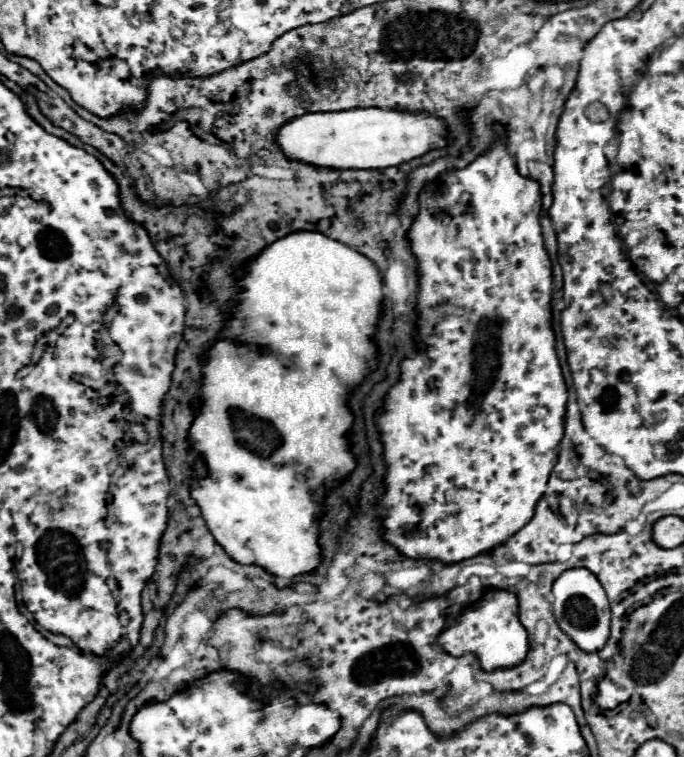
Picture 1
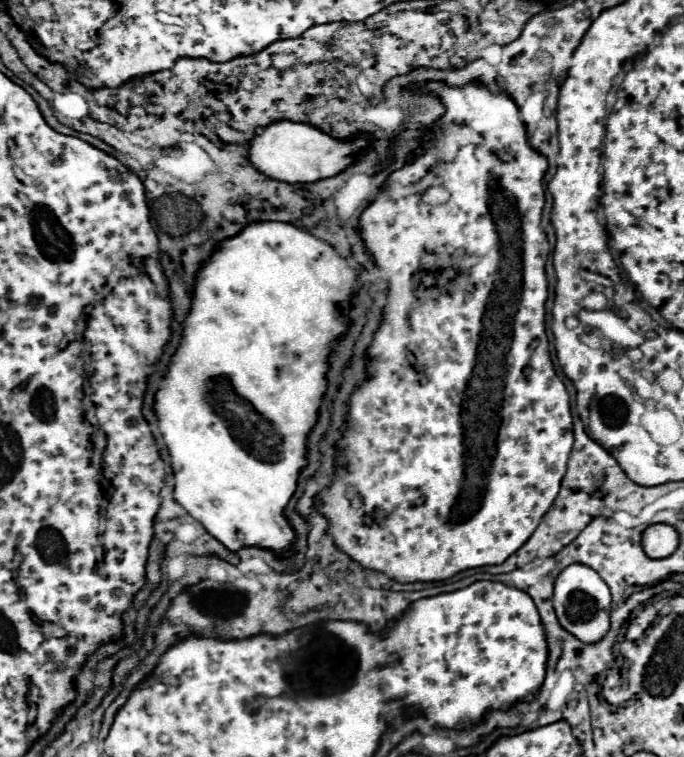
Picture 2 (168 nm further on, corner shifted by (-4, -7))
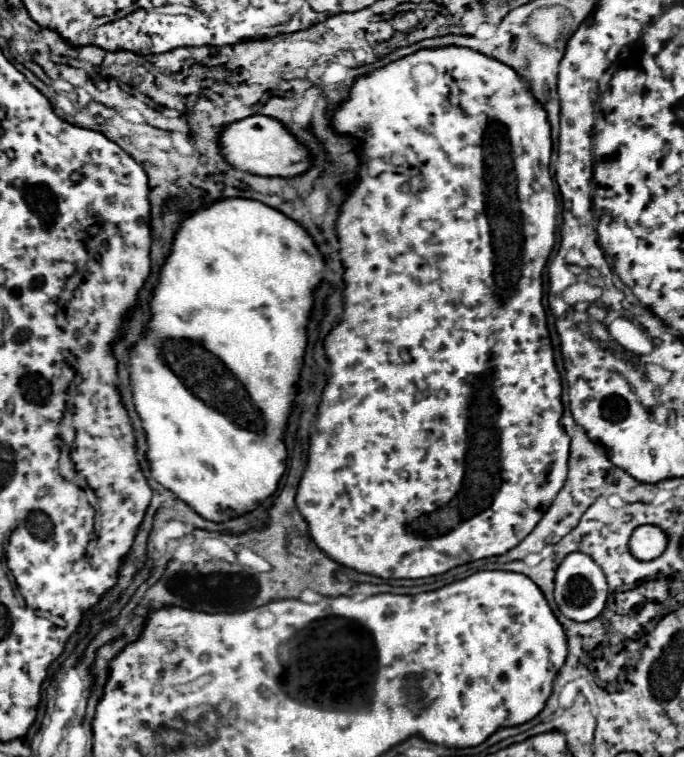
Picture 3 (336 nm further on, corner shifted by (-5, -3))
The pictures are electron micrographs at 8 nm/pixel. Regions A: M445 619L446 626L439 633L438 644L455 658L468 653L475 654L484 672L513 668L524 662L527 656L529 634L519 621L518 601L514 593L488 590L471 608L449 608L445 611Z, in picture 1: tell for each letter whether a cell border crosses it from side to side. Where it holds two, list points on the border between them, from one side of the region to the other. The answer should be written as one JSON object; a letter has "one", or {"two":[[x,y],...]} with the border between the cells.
{"A":"one"}

